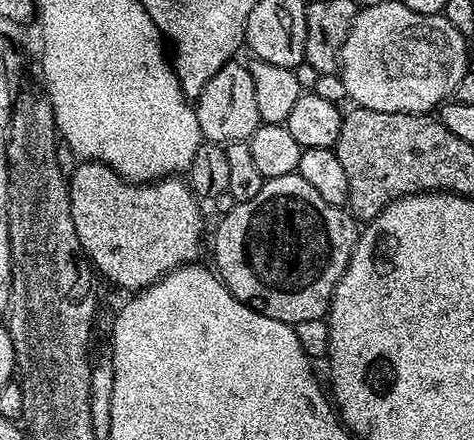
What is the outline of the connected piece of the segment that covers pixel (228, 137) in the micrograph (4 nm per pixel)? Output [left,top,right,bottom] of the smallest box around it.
[195,59,263,142]

